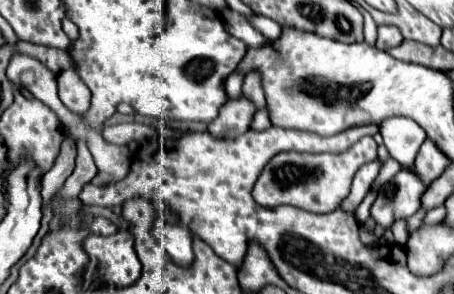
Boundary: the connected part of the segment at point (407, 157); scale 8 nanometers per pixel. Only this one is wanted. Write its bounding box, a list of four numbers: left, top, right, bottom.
[380,118,426,166]

